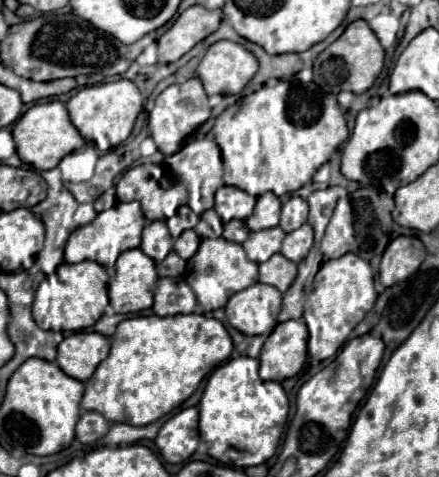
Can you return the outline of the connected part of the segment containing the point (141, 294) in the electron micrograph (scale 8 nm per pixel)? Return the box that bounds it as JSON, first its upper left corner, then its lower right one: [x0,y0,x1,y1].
[108,249,157,314]

